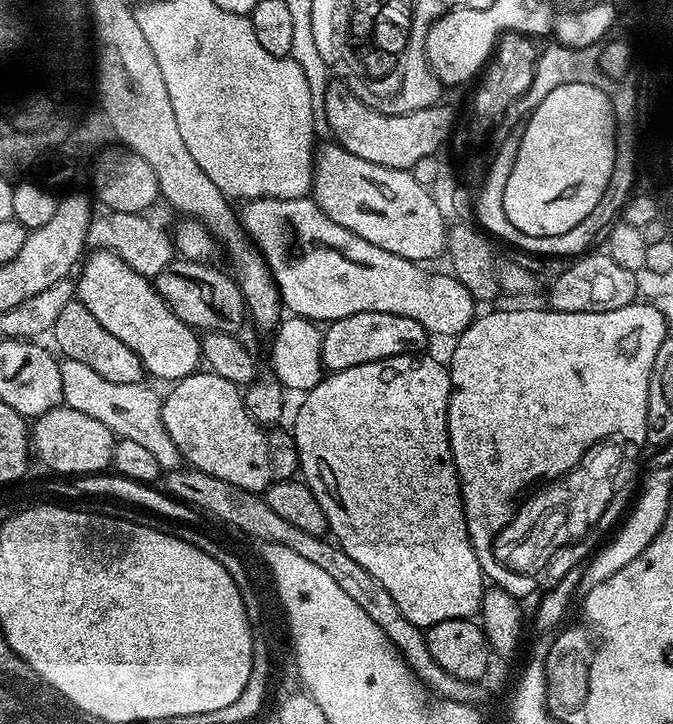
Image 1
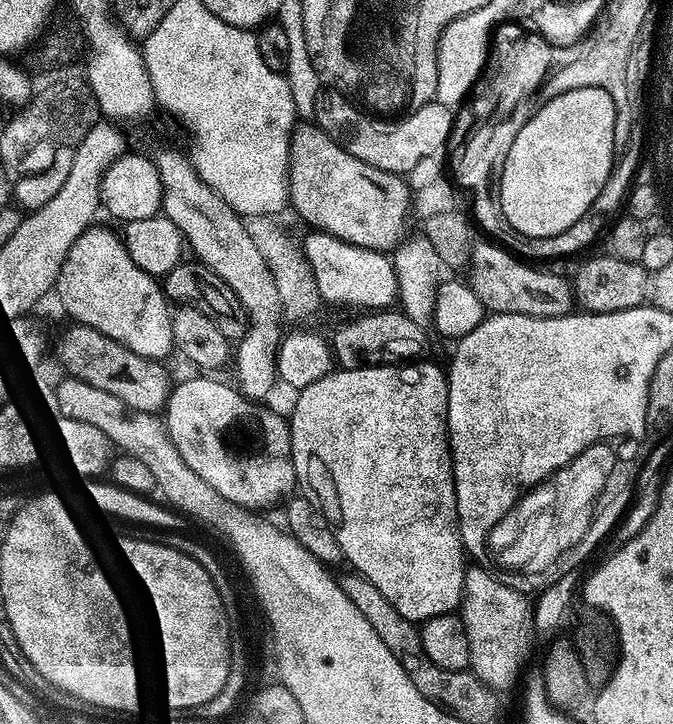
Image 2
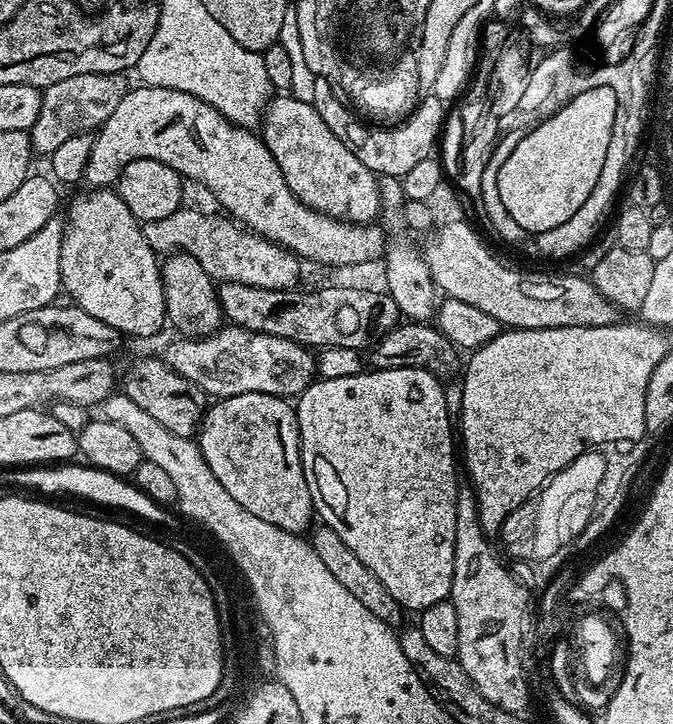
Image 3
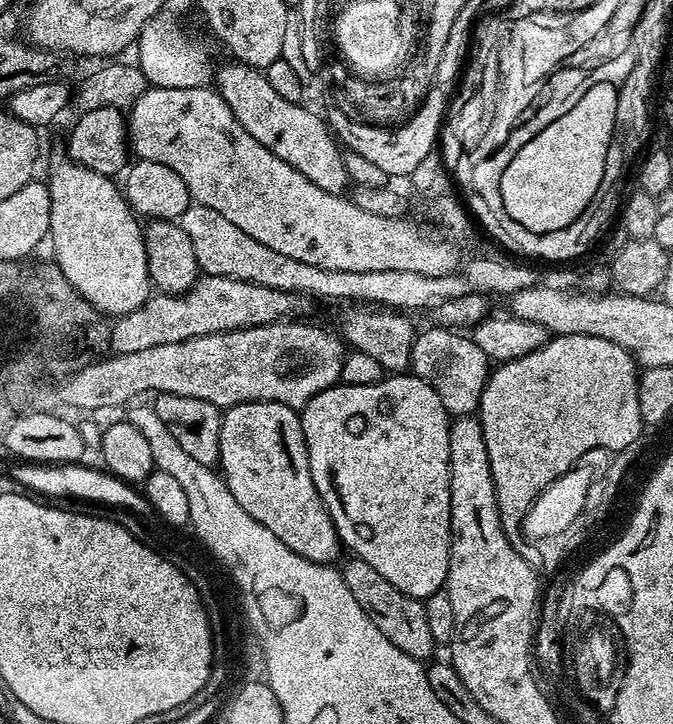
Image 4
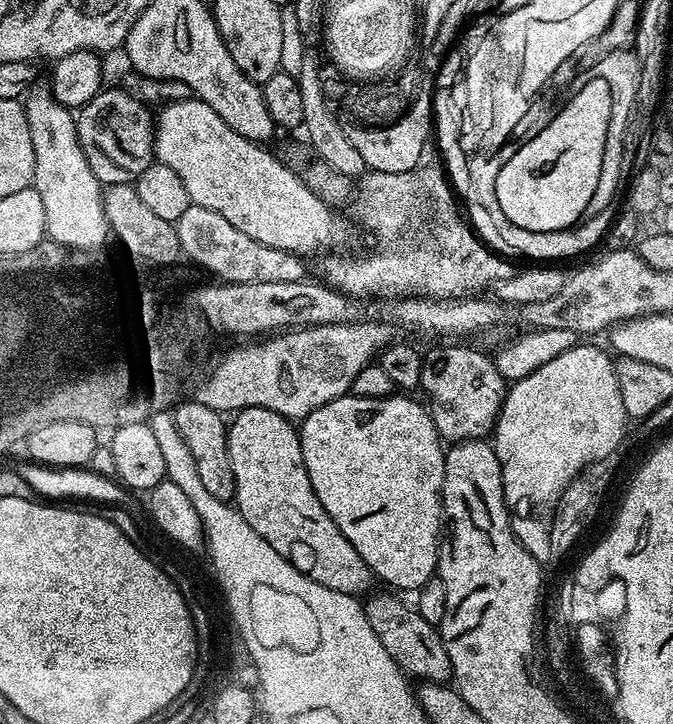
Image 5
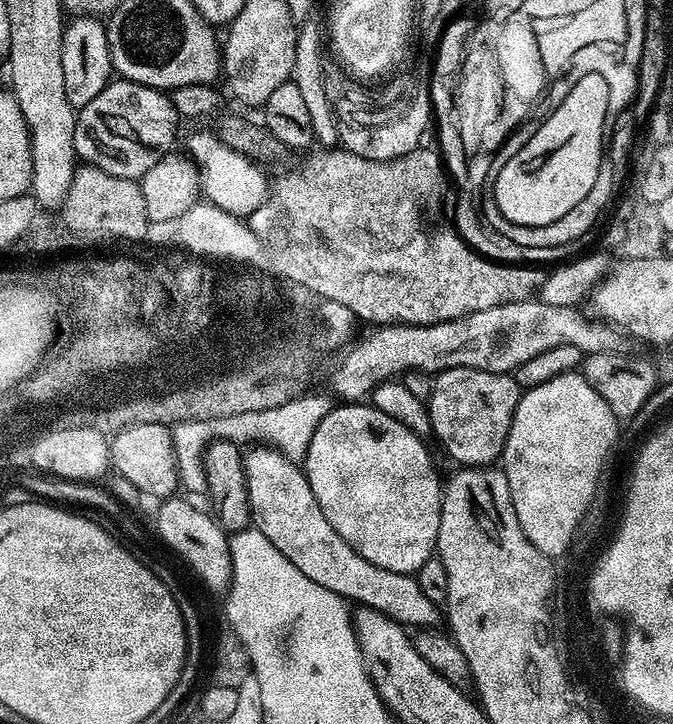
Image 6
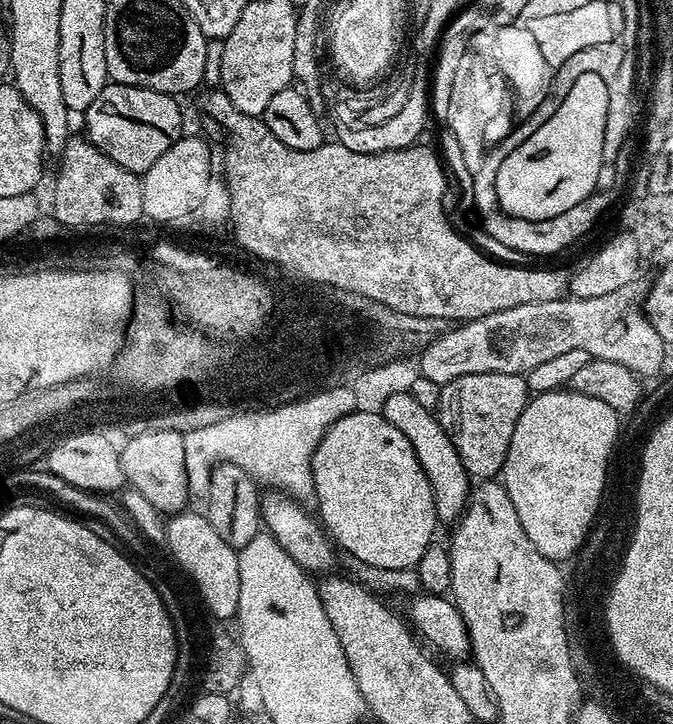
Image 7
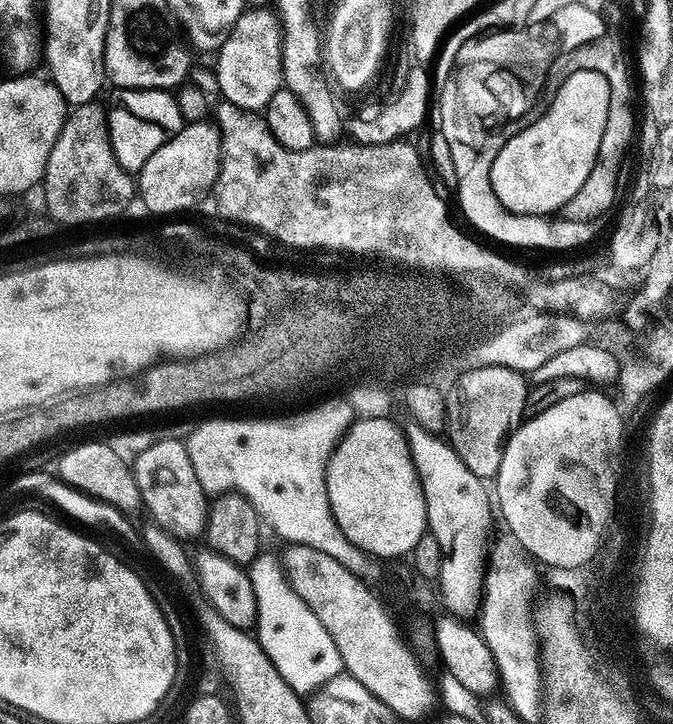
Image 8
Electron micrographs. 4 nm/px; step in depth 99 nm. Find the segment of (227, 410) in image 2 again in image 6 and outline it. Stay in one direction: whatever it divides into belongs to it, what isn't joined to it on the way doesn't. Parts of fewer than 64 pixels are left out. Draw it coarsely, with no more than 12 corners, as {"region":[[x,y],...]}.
{"region":[[243,458],[251,523],[310,582],[401,626],[441,609],[415,575],[366,562],[330,526],[303,467]]}

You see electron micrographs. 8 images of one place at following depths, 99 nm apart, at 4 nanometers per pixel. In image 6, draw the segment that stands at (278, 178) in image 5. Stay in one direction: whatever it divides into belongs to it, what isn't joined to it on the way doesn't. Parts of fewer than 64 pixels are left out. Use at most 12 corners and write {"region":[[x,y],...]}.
{"region":[[215,131],[186,152],[207,203],[241,218],[265,207],[265,169]]}

